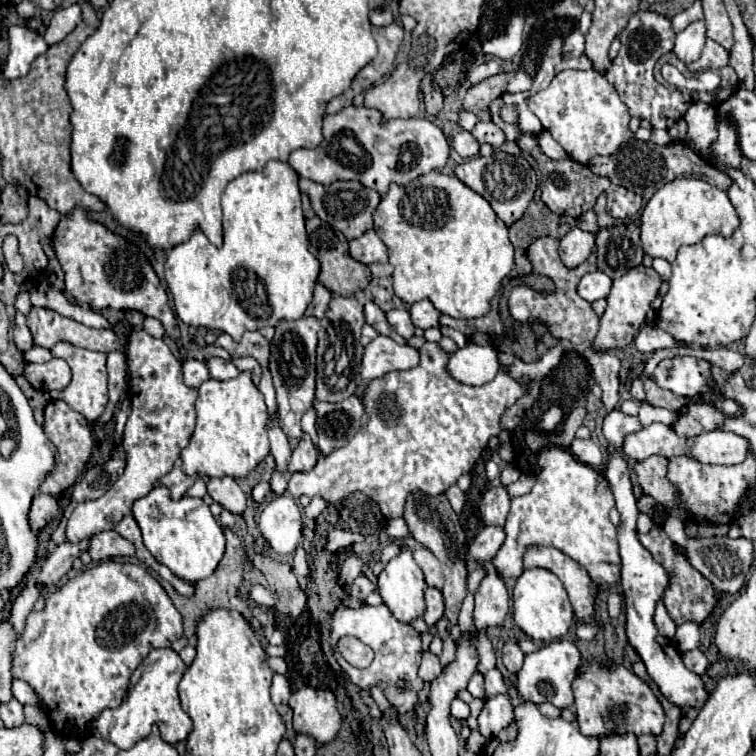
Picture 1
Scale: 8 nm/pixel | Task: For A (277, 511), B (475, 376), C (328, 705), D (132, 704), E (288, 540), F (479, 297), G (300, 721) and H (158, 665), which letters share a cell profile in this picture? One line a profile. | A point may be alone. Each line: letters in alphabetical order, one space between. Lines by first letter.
A E
B
C G
D H
F

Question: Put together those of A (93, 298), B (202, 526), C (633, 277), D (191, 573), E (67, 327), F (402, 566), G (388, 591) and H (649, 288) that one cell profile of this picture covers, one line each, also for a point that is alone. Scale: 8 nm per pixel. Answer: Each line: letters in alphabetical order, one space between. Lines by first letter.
A
B D
C H
E
F G

